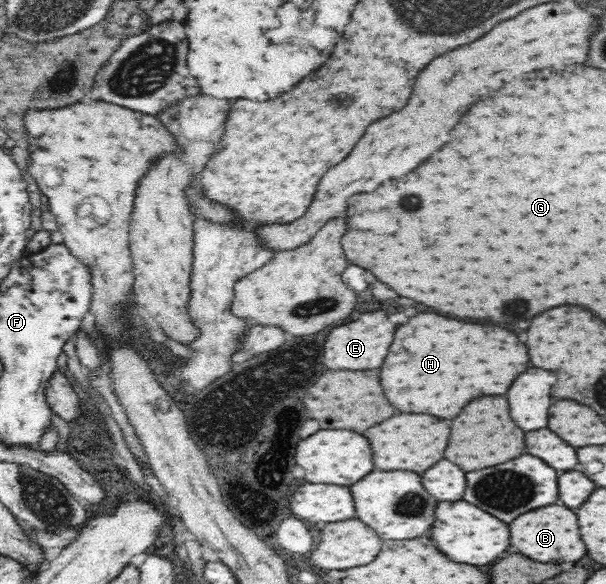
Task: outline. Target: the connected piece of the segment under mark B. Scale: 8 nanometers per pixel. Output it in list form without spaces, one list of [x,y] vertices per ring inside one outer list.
[[[547,505],[537,511],[527,511],[525,515],[515,517],[509,523],[511,535],[511,549],[521,553],[539,563],[565,563],[565,561],[579,561],[585,555],[585,547],[579,535],[577,517],[571,509],[563,505]]]

